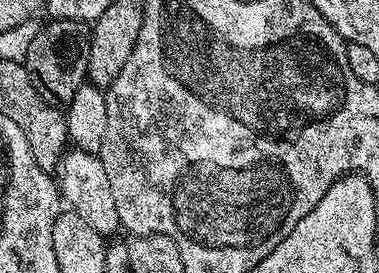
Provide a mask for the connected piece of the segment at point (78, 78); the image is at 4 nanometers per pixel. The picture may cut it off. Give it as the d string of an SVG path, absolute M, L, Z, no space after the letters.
M52 18L40 25L37 36L33 36L33 44L29 44L25 65L37 92L41 92L46 102L66 108L73 96L77 96L77 88L87 82L90 43L88 23Z

